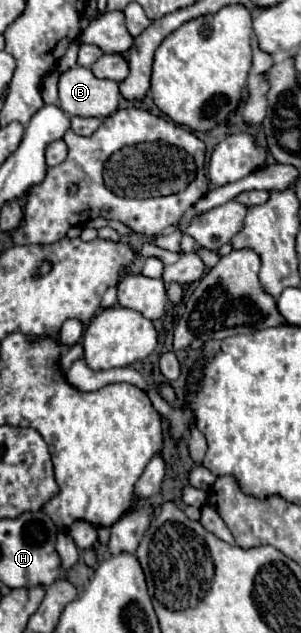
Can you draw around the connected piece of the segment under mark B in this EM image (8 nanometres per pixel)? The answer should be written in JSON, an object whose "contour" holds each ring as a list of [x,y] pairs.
{"contour":[[[77,65],[65,71],[59,79],[59,107],[69,115],[79,117],[99,117],[105,119],[117,111],[119,105],[119,85],[109,79],[97,79],[89,69]]]}

